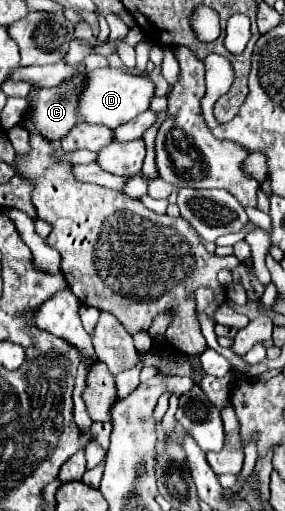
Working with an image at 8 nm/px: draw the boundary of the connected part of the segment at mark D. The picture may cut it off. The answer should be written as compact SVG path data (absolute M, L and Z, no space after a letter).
M95 69L87 73L87 85L81 91L79 99L79 111L83 121L87 123L103 123L107 127L119 127L123 123L129 123L139 113L149 109L149 103L155 95L155 85L147 75L137 75L127 69Z

